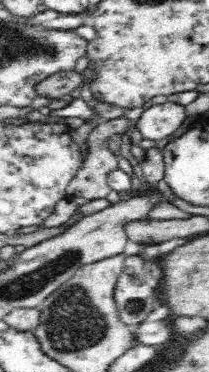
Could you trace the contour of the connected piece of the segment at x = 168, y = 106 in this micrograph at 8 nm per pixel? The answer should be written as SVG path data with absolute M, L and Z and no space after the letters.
M171 102L151 105L136 120L136 128L141 132L143 140L161 141L179 128L185 118L183 105Z

